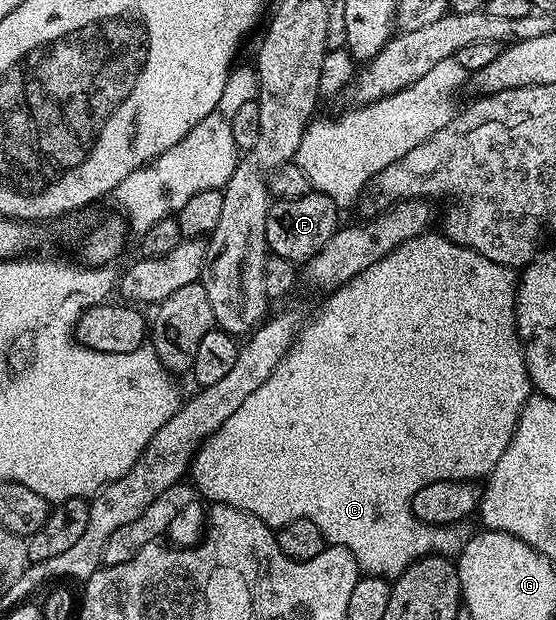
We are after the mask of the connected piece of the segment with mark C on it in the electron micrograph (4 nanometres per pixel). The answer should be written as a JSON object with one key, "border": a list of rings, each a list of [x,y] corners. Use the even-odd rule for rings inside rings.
{"border":[[[427,233],[417,235],[408,241],[404,241],[404,245],[400,245],[396,249],[392,249],[392,253],[388,253],[386,257],[380,257],[380,261],[376,261],[376,265],[368,265],[368,269],[364,269],[356,277],[349,279],[343,287],[336,291],[329,292],[326,304],[318,311],[318,316],[314,320],[307,322],[305,326],[299,330],[297,339],[294,344],[286,350],[286,356],[280,361],[280,365],[276,365],[276,369],[270,377],[262,385],[260,389],[256,389],[256,393],[252,393],[252,397],[248,397],[248,401],[244,401],[244,405],[240,405],[240,409],[236,409],[236,413],[232,413],[232,417],[228,417],[228,421],[224,421],[222,425],[214,433],[208,436],[201,447],[194,455],[194,462],[190,464],[188,472],[189,478],[192,480],[193,486],[196,488],[197,494],[206,498],[210,503],[226,503],[230,507],[235,507],[241,511],[250,511],[257,519],[262,519],[271,529],[277,529],[288,525],[297,519],[307,519],[312,521],[312,525],[316,525],[316,529],[320,529],[320,533],[325,537],[327,544],[335,547],[347,547],[352,553],[352,557],[358,562],[359,568],[367,575],[378,575],[384,580],[393,581],[399,575],[404,573],[404,569],[408,569],[408,565],[412,565],[417,559],[423,555],[445,555],[447,557],[457,556],[460,550],[460,538],[453,526],[448,527],[429,527],[426,523],[422,523],[410,511],[410,502],[412,497],[420,489],[424,489],[426,479],[434,479],[438,481],[438,475],[449,475],[451,473],[464,473],[468,469],[472,469],[478,464],[496,465],[496,461],[500,461],[500,456],[504,453],[504,449],[508,449],[508,441],[512,441],[512,433],[518,424],[518,418],[522,412],[522,406],[532,394],[532,384],[530,374],[526,368],[526,355],[522,351],[522,341],[518,338],[518,326],[514,323],[514,298],[518,295],[518,280],[515,268],[505,267],[496,261],[488,261],[480,253],[476,253],[470,247],[464,245],[456,245],[452,240],[446,238],[441,233]]]}

